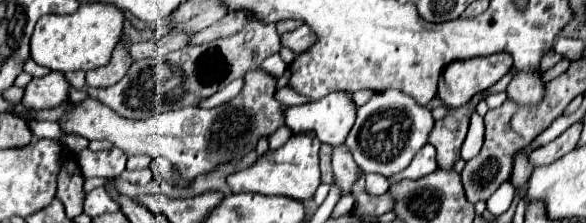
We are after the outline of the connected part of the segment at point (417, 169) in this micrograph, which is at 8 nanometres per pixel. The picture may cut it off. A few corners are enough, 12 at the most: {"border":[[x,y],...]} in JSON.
{"border":[[423,145],[405,171],[391,177],[421,179],[437,169],[435,147]]}

